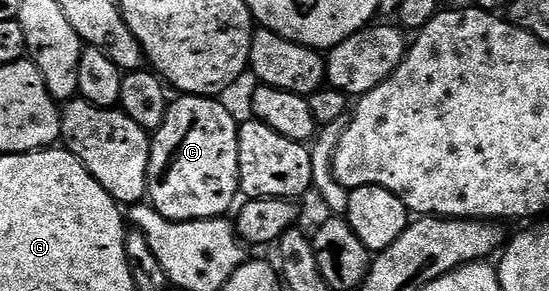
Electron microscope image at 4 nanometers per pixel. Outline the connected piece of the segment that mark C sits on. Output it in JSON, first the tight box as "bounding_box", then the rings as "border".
{"bounding_box":[147,95,241,220],"border":[[[178,95],[169,105],[167,118],[163,122],[163,126],[159,126],[156,132],[152,133],[147,200],[156,212],[163,214],[163,218],[167,218],[168,220],[216,220],[224,217],[226,215],[225,211],[227,211],[236,200],[236,204],[238,203],[239,189],[241,186],[241,179],[239,178],[239,138],[237,137],[239,120],[236,120],[236,118],[220,104],[221,102],[220,99],[207,96]]]}

